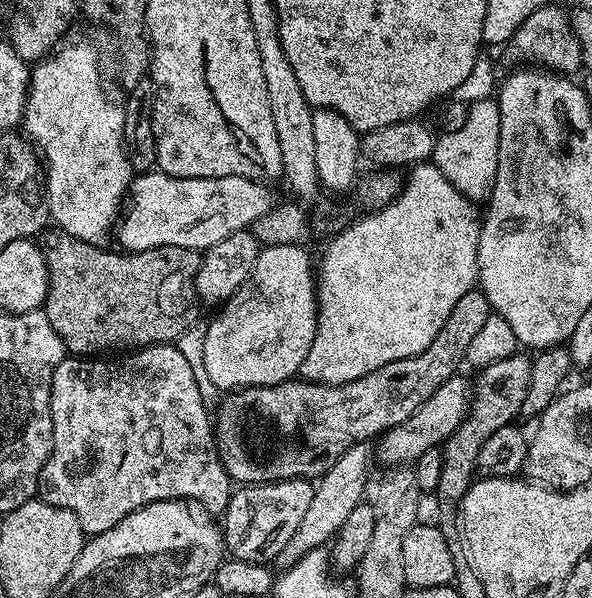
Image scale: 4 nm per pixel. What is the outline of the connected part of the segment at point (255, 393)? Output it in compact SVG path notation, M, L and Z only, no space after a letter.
M473 289L458 297L458 305L450 313L446 325L438 329L438 337L426 345L422 353L405 359L390 361L358 381L331 387L329 383L309 381L303 377L293 377L278 385L265 387L242 387L225 394L220 408L214 411L214 434L216 448L229 479L236 485L250 483L277 483L287 479L319 480L356 443L373 440L394 425L402 425L424 404L450 376L461 370L460 362L465 362L470 340L486 325L486 317L494 314L490 301L483 291Z

